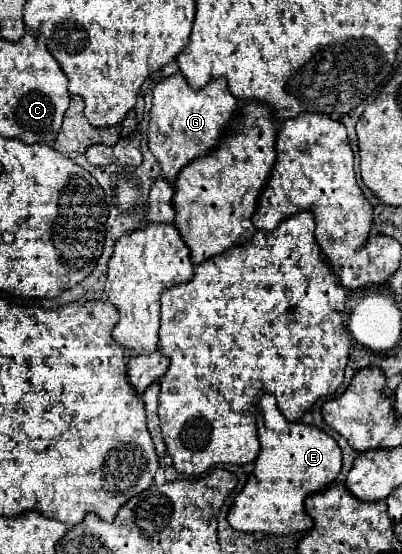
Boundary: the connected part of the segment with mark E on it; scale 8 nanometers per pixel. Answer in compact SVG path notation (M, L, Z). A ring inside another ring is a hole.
M265 394L259 400L257 406L257 434L259 434L259 442L261 442L261 452L255 460L255 470L249 476L245 488L237 494L233 506L229 508L227 520L231 524L233 530L239 532L263 532L263 534L297 534L297 532L305 532L313 528L313 520L309 516L305 516L305 508L303 508L303 500L313 494L313 492L321 492L325 490L331 482L335 482L337 474L341 472L341 448L337 446L337 442L321 432L315 426L307 426L303 422L289 422L285 420L285 416L279 412L277 404L275 404L275 396Z

